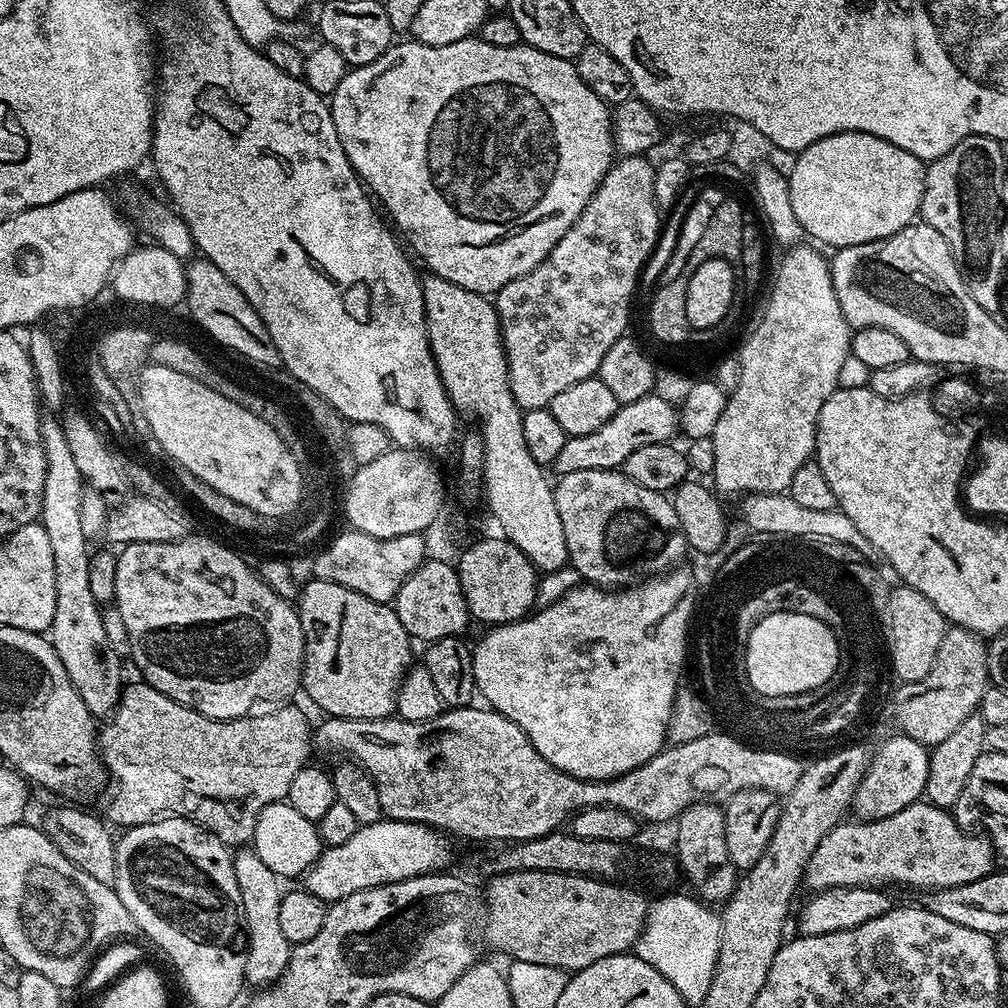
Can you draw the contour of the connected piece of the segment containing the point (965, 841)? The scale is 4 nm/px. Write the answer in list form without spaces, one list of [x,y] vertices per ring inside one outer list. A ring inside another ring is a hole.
[[[927,802],[906,806],[890,818],[848,823],[837,824],[814,850],[806,871],[812,890],[880,886],[883,880],[919,890],[953,888],[990,875],[998,860],[991,839],[967,836],[949,809]]]

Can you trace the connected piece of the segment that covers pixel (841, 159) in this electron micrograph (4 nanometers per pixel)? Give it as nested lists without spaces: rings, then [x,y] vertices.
[[[839,132],[806,146],[795,157],[792,172],[787,173],[790,201],[798,222],[813,241],[829,244],[832,250],[885,240],[913,223],[920,216],[924,193],[925,161],[914,154],[865,132]]]

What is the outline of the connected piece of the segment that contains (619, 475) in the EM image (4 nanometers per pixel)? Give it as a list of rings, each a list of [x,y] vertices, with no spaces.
[[[574,470],[574,474],[559,477],[554,484],[554,502],[562,518],[571,567],[578,570],[581,581],[605,590],[627,588],[641,578],[663,574],[679,565],[690,549],[678,526],[671,499],[663,492],[638,486],[622,470]]]

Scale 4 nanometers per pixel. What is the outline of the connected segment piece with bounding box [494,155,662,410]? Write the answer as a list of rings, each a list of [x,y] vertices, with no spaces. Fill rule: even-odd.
[[[621,155],[613,163],[611,170],[606,174],[606,178],[590,198],[590,202],[586,202],[584,213],[576,219],[574,226],[570,226],[570,230],[566,230],[566,234],[562,234],[558,246],[554,246],[554,250],[550,250],[547,258],[538,266],[534,266],[534,270],[530,270],[530,274],[522,274],[522,278],[514,278],[514,282],[506,282],[506,286],[502,286],[502,290],[495,293],[494,303],[496,305],[496,313],[500,319],[500,333],[504,336],[504,353],[508,359],[510,390],[514,394],[514,402],[522,410],[547,408],[550,402],[554,402],[555,396],[562,394],[562,390],[574,386],[574,382],[593,379],[600,371],[602,358],[606,358],[606,350],[610,350],[610,346],[614,346],[614,342],[621,340],[629,331],[628,311],[632,308],[632,295],[636,292],[636,283],[640,280],[640,271],[643,270],[644,263],[648,260],[648,255],[655,250],[656,239],[660,236],[662,210],[657,206],[654,198],[656,164],[653,161],[648,161],[648,159],[647,155]]]

